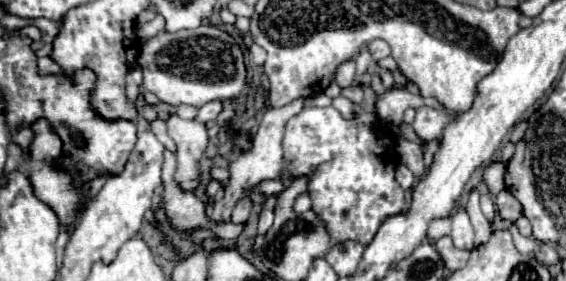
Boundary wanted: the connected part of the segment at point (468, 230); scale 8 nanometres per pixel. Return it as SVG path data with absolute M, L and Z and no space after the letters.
M458 210L452 216L452 240L458 248L474 248L474 230L466 210Z

